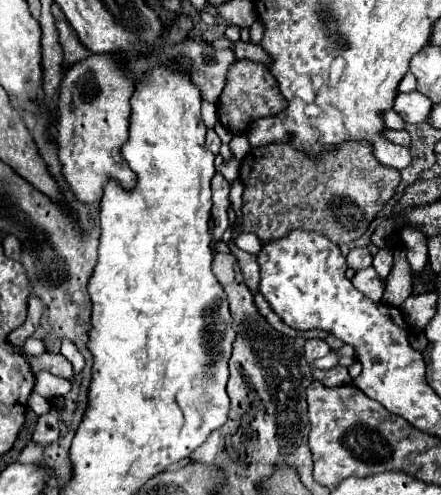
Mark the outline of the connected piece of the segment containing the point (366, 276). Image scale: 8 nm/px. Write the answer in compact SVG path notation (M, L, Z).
M366 267L356 271L356 275L352 277L352 285L364 293L366 297L370 297L372 301L380 301L382 293L384 293L384 281L378 277L378 273L374 271L374 267Z

